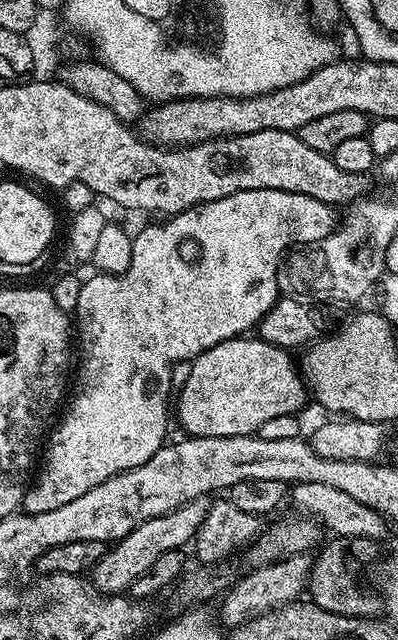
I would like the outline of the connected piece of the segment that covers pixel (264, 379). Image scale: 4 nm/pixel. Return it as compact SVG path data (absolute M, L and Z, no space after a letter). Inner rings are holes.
M238 337L228 339L188 364L185 384L177 395L177 419L186 436L189 437L239 437L252 435L271 417L297 415L307 399L307 384L302 372L293 364L288 350L276 347L260 337Z

